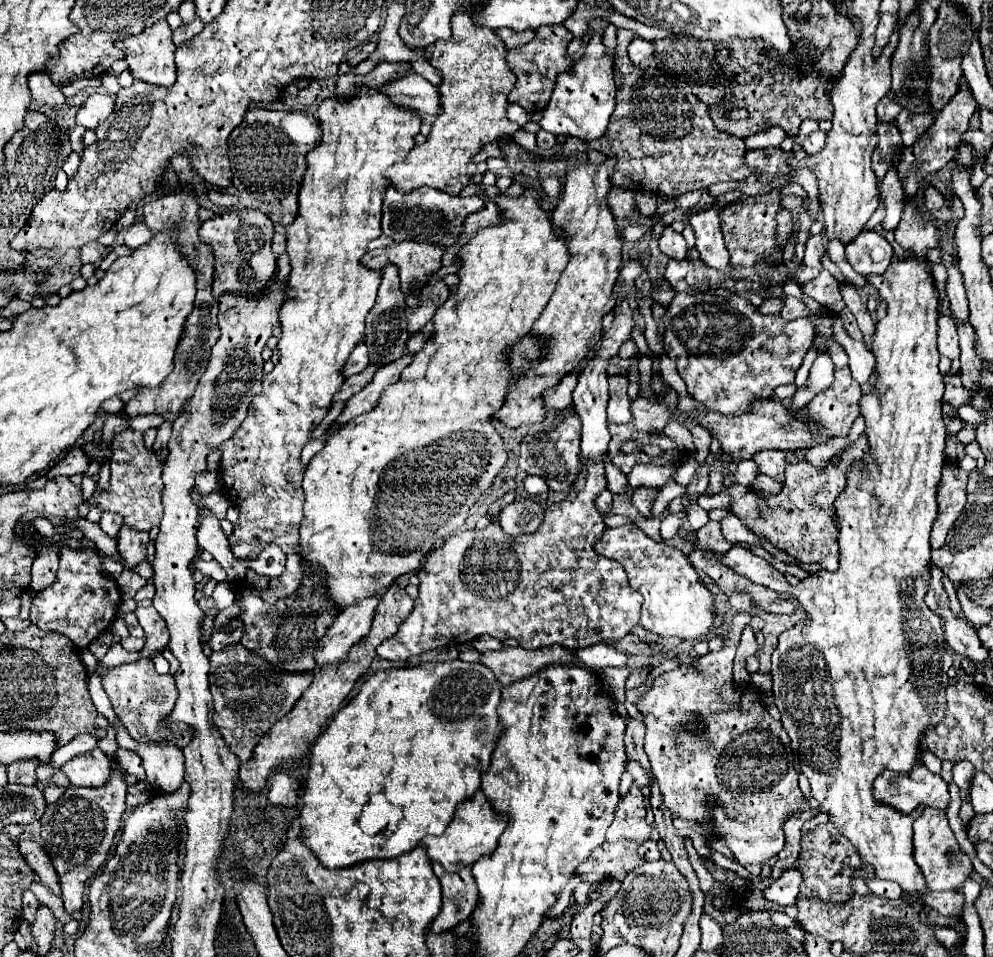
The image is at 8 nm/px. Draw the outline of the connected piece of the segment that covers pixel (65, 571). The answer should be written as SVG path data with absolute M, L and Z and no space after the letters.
M60 545L60 567L56 581L38 591L30 605L30 621L44 631L58 631L76 647L88 647L100 633L104 633L118 615L120 587L104 573L102 557L94 549L72 549Z

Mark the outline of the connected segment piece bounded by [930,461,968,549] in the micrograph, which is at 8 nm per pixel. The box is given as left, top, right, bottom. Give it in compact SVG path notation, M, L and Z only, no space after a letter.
M948 461L942 470L940 491L938 491L938 515L932 527L932 549L938 549L944 545L944 539L958 519L960 511L966 505L966 481L968 473L956 463Z

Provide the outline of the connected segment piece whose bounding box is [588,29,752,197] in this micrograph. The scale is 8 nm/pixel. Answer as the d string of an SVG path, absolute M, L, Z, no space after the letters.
M618 29L618 47L616 47L616 53L614 53L614 77L616 77L616 87L618 87L618 93L616 93L616 109L610 117L610 125L606 129L606 133L596 139L596 141L590 141L588 147L604 153L604 155L618 155L618 163L616 163L616 169L614 169L614 177L612 177L612 183L616 187L622 187L622 189L628 189L628 191L634 191L634 193L654 193L654 195L660 195L660 197L674 197L676 193L686 193L686 191L704 191L708 189L710 185L718 183L718 181L742 181L746 179L752 171L746 167L742 155L746 151L746 145L742 139L738 137L732 137L730 133L720 133L708 113L708 105L704 101L700 101L694 93L692 93L692 87L686 83L686 81L680 81L676 75L670 75L666 73L664 69L636 69L628 57L628 45L630 45L630 29Z

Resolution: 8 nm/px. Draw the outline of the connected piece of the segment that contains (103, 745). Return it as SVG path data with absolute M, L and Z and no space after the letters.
M108 725L108 733L106 733L106 737L98 741L98 747L100 747L100 749L106 753L106 755L110 755L112 759L116 759L116 749L118 749L114 735L116 735L114 727L112 727L112 725Z

